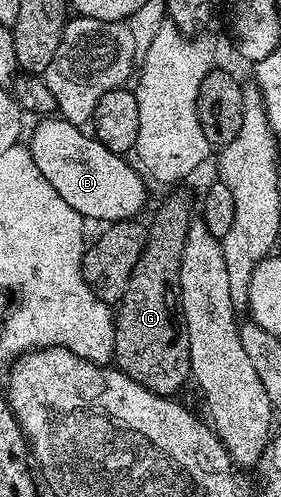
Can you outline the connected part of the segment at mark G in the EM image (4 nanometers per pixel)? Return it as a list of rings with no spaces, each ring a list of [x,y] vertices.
[[[172,194],[160,207],[156,210],[152,222],[147,223],[148,239],[146,240],[146,248],[142,248],[142,256],[138,256],[138,264],[134,264],[134,272],[130,272],[130,284],[126,284],[126,292],[120,297],[118,309],[114,314],[114,325],[116,327],[116,335],[114,336],[114,362],[124,373],[129,374],[134,381],[142,384],[150,392],[155,394],[163,394],[165,396],[175,395],[175,390],[180,390],[184,386],[184,381],[189,381],[192,365],[190,364],[190,340],[188,339],[188,329],[184,323],[184,313],[180,310],[180,269],[182,268],[182,256],[186,248],[186,232],[189,224],[192,223],[194,210],[188,207],[188,202],[180,194]]]

